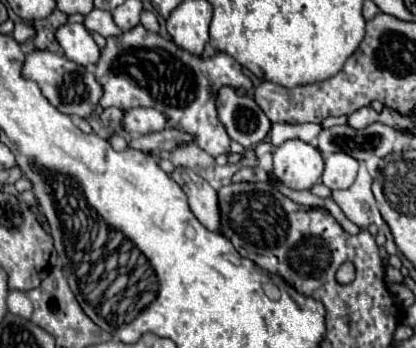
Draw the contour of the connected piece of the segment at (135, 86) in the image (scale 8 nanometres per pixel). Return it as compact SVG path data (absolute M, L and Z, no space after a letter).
M136 25L120 37L108 37L106 41L96 65L96 79L104 85L104 97L100 99L104 109L118 107L120 111L128 111L134 107L154 107L168 117L170 127L194 133L196 145L208 155L218 157L230 151L230 137L216 119L212 93L222 85L248 87L250 83L242 67L230 55L218 53L210 59L190 57L190 53L178 49L174 41L150 33L142 25Z

